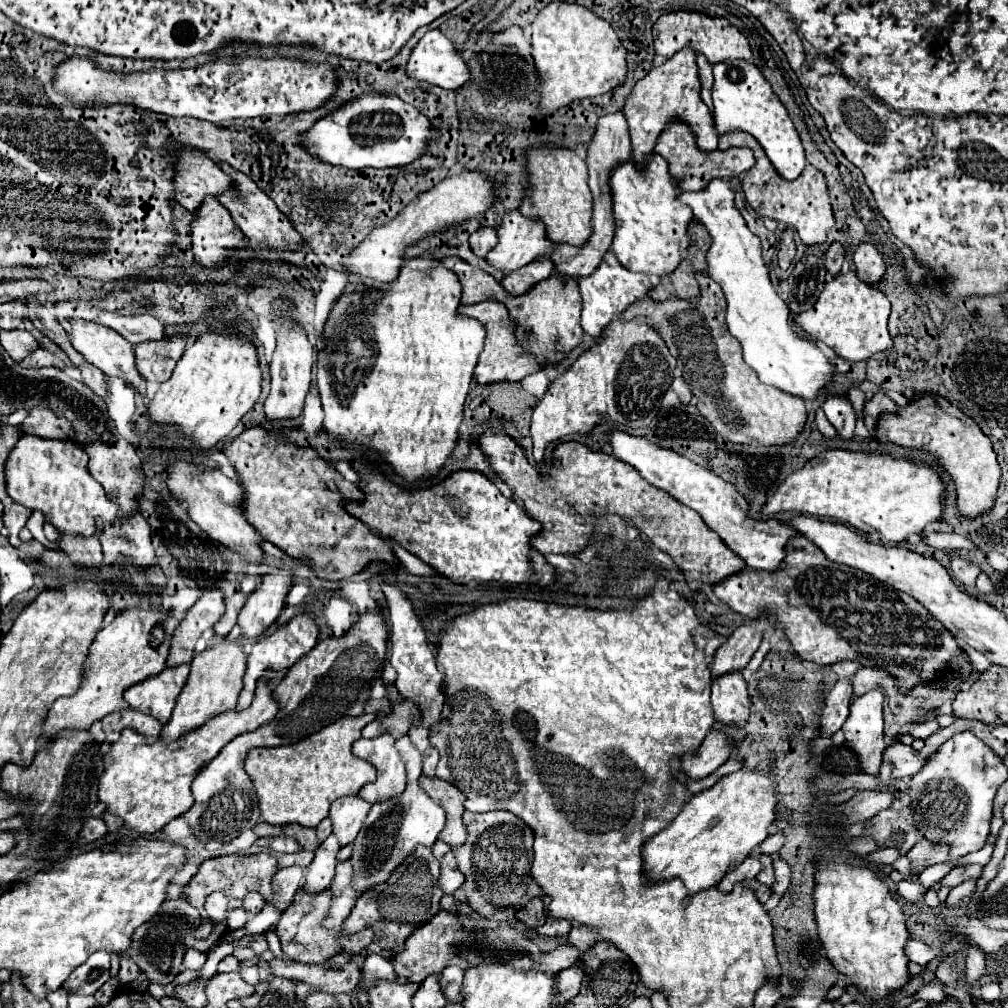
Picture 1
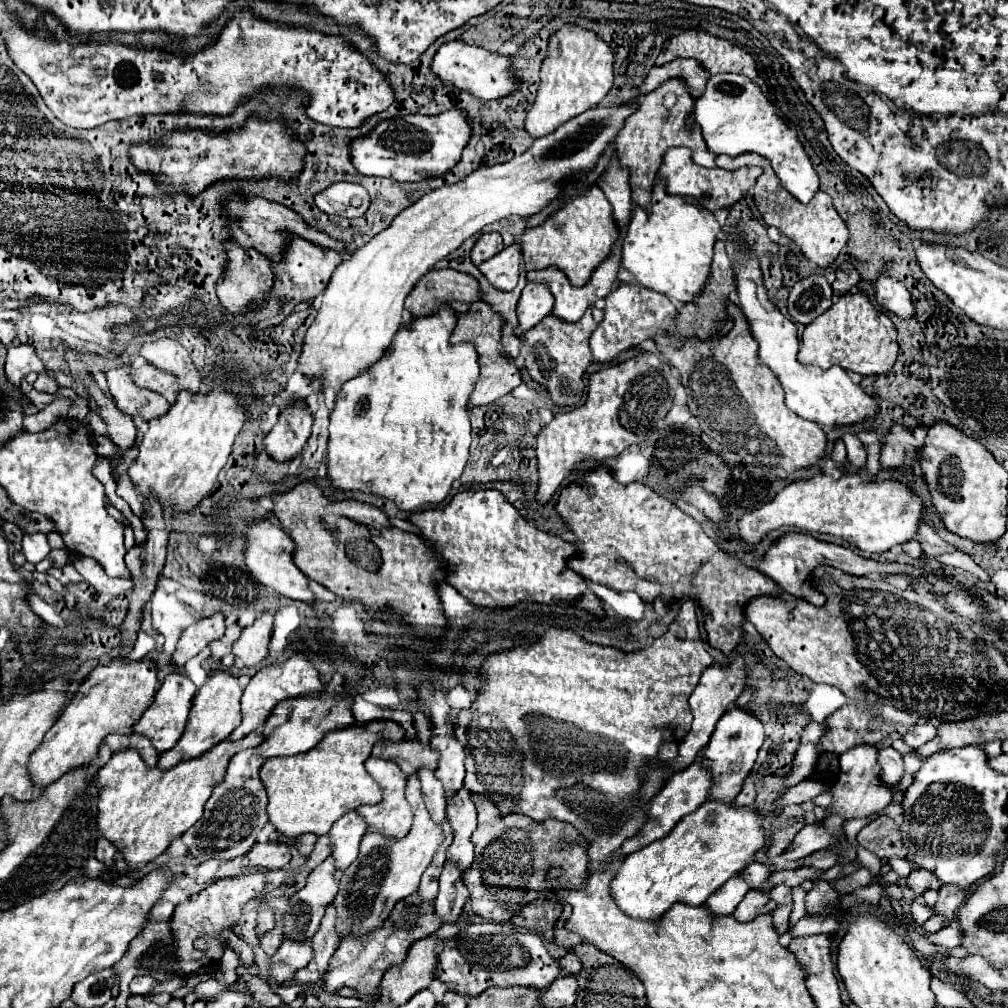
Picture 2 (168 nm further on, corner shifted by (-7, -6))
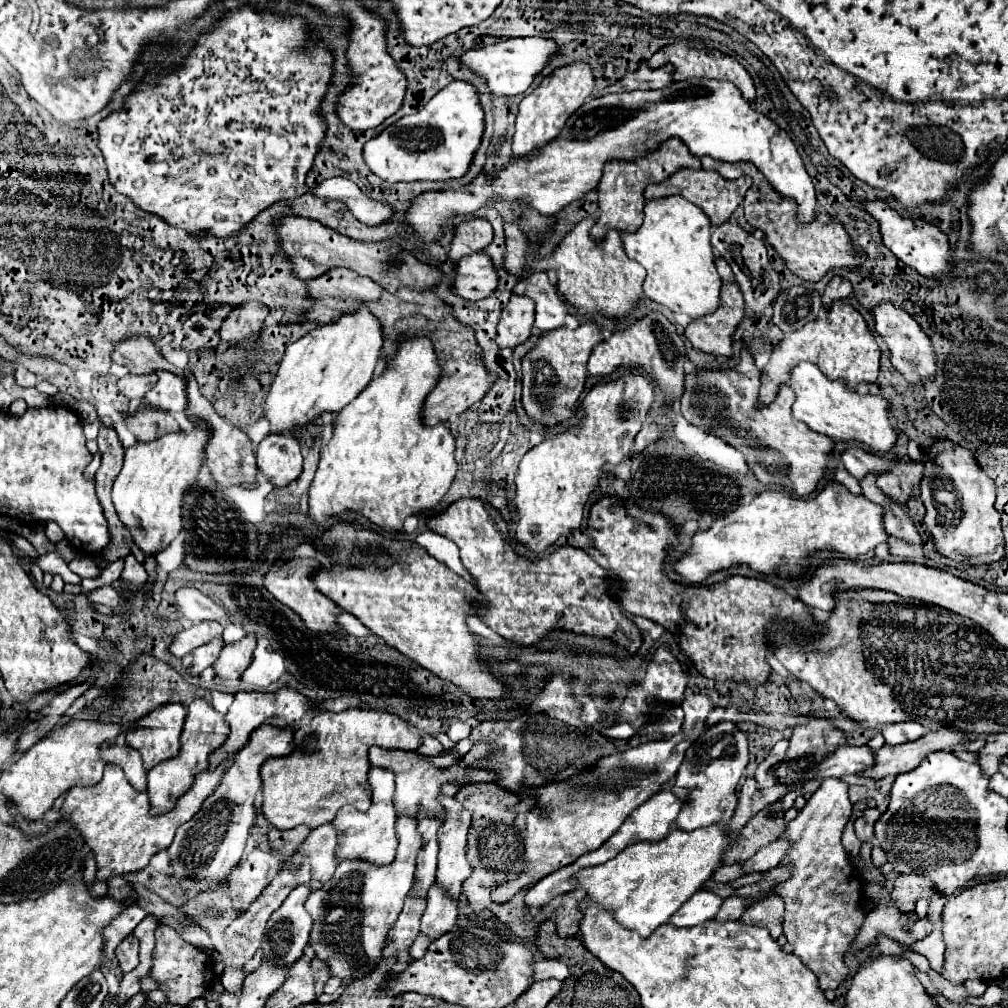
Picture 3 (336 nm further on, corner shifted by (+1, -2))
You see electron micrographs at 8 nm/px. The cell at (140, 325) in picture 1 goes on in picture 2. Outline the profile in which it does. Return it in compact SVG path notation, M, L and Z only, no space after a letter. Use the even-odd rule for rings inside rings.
M158 338L156 342L144 344L140 354L144 356L146 362L154 364L158 370L176 376L176 388L174 388L176 392L186 390L186 392L198 394L202 378L192 368L190 354L180 342L172 338Z

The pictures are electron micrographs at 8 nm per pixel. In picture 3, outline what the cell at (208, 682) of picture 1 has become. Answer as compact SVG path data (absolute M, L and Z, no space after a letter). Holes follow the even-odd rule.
M194 698L194 702L188 706L188 714L186 714L186 722L184 722L182 738L180 738L182 746L180 746L178 756L164 760L162 764L156 764L148 772L148 796L150 796L154 814L168 812L174 806L176 798L182 796L182 792L190 788L194 772L202 772L202 768L208 768L208 754L224 744L224 740L228 738L228 730L230 726L226 724L224 714L220 714L204 698Z

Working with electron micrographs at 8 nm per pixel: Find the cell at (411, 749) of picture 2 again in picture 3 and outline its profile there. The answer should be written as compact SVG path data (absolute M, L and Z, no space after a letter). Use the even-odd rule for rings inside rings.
M380 746L370 748L370 764L388 768L396 774L396 792L394 792L394 806L396 812L406 812L410 816L416 816L418 810L426 810L430 816L434 816L442 806L436 802L436 796L442 788L442 784L452 784L456 788L464 786L466 782L480 782L482 774L476 768L466 768L460 764L454 764L450 768L436 768L432 760L416 754L416 752L406 752L406 750L382 750Z

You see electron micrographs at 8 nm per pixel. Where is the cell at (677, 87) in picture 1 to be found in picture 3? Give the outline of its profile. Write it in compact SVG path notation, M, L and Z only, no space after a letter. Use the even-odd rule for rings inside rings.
M676 136L670 140L664 140L656 150L644 152L642 156L636 156L634 160L610 160L604 166L604 176L598 184L598 204L600 204L600 216L596 224L592 226L592 238L602 240L608 228L616 228L620 232L636 232L642 226L642 208L644 208L644 188L648 184L662 182L670 174L674 174L680 168L700 168L700 158L690 154L690 150L684 146L684 142Z

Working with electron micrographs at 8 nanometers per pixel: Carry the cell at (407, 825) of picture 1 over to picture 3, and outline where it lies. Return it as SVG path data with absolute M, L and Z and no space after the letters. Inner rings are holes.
M398 814L396 832L398 850L390 864L380 866L370 864L368 860L342 860L334 876L306 900L306 910L314 920L310 944L316 956L328 962L332 976L360 978L372 972L374 964L382 956L386 934L402 912L404 898L414 884L416 854L422 848L422 836L416 820L406 814Z

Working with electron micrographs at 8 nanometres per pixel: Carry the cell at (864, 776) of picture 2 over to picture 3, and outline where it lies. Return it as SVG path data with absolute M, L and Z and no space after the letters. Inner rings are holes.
M826 778L826 780L822 780L822 784L820 784L820 788L810 796L810 800L806 802L806 806L800 810L800 814L792 820L792 822L788 822L788 826L786 826L786 830L784 830L784 834L782 834L782 838L788 838L788 840L792 840L794 842L794 848L790 848L790 852L784 856L784 860L782 860L782 864L792 864L792 878L790 880L786 880L786 882L780 882L778 886L776 886L776 894L780 894L782 896L782 900L784 900L784 904L786 904L786 914L784 914L784 936L786 936L786 940L788 940L788 944L792 944L792 948L794 948L794 954L818 976L818 986L820 986L820 990L836 990L838 988L838 984L844 980L844 976L848 974L848 968L844 966L844 954L846 954L846 948L850 946L850 942L854 940L854 936L858 934L858 928L862 926L862 920L864 920L864 912L860 912L860 908L862 908L862 896L860 896L860 892L862 892L862 880L850 880L850 876L852 876L852 872L854 872L854 866L850 864L850 858L848 858L848 854L846 854L846 850L844 850L844 846L842 846L842 832L844 832L844 826L846 826L846 822L850 820L850 814L852 814L852 802L850 802L850 798L848 798L848 784L842 780L842 778Z

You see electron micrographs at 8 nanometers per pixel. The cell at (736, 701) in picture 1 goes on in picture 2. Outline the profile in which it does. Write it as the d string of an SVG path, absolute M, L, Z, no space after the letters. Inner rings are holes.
M732 706L722 718L720 722L716 724L716 730L710 738L710 744L706 746L704 750L704 760L708 762L708 768L710 768L710 778L712 778L712 788L710 788L710 794L708 794L708 800L718 800L726 806L732 806L734 804L734 798L740 794L742 790L742 784L744 784L744 778L750 774L754 762L756 762L756 756L758 756L758 750L764 742L764 726L758 718L750 716L748 712L744 712L742 708L738 706Z

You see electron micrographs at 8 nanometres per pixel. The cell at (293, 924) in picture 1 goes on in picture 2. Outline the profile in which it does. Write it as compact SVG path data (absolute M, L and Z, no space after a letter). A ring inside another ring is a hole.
M284 940L278 952L270 958L270 978L280 986L286 980L292 980L296 970L304 968L310 962L312 944L310 942L290 942Z

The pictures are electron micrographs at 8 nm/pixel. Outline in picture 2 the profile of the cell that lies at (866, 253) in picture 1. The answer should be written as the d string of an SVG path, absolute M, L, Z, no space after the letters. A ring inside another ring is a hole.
M884 274L876 282L876 302L882 312L894 314L898 318L912 318L914 316L910 292L904 288L902 282L888 278Z

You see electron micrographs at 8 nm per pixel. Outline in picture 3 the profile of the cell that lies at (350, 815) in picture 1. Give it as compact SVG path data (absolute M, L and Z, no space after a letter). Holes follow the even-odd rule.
M332 822L310 832L306 842L298 848L298 854L308 854L312 866L312 878L320 882L328 882L338 866L338 830Z

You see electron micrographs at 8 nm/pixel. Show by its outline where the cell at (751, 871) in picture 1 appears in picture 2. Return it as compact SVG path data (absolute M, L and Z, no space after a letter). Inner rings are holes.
M734 876L734 878L728 880L722 888L718 888L718 892L714 892L714 894L704 902L704 906L706 906L706 908L710 910L710 914L714 914L714 916L730 916L748 890L750 890L750 886L748 886L740 876Z

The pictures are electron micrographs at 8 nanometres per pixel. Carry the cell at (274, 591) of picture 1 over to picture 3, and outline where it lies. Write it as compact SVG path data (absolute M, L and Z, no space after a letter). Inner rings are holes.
M250 632L246 634L242 640L228 644L222 648L214 668L216 668L216 676L226 678L226 680L236 680L242 676L242 672L248 668L248 664L252 662L252 652L256 648L256 634Z

